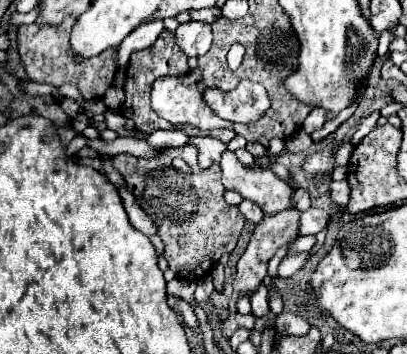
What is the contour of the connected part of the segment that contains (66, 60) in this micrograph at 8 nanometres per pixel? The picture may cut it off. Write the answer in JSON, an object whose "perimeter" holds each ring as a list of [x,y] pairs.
{"perimeter":[[[66,17],[58,25],[22,25],[18,29],[18,53],[26,67],[28,79],[36,83],[50,83],[54,87],[60,87],[64,83],[74,83],[82,91],[84,99],[102,99],[108,87],[114,81],[116,75],[116,53],[118,47],[102,51],[102,55],[96,57],[80,57],[78,53],[70,53],[70,29],[76,23],[76,17]]]}

